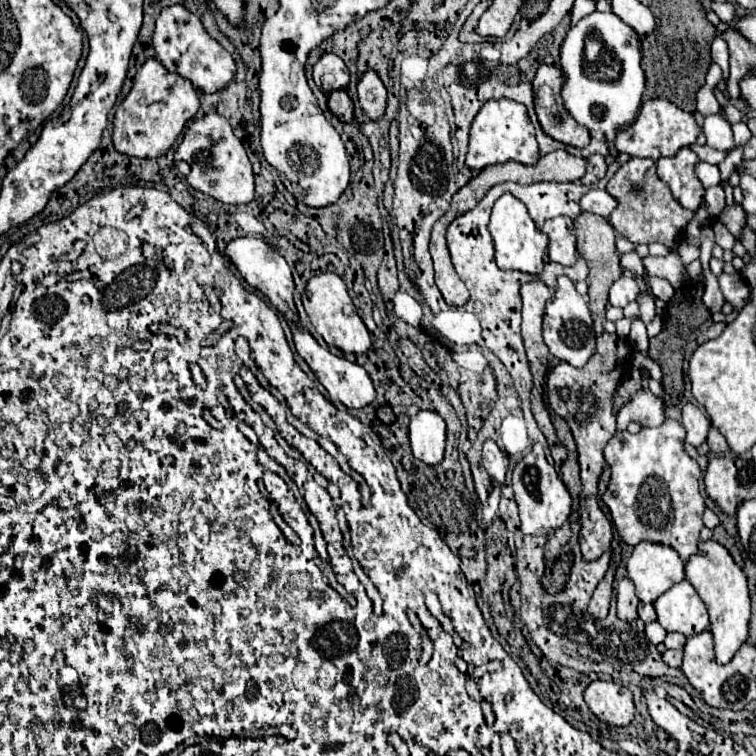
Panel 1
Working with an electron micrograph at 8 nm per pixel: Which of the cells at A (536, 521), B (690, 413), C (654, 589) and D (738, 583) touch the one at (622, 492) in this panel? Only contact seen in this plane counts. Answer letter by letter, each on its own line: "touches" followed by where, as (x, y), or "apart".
A: apart
B: touches (685, 430)
C: touches (663, 544)
D: touches (694, 554)

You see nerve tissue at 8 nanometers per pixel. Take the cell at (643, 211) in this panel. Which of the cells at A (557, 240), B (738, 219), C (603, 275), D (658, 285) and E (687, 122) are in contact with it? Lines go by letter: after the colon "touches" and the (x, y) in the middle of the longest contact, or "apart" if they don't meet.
A: apart
B: apart
C: touches (612, 226)
D: apart
E: touches (645, 157)

